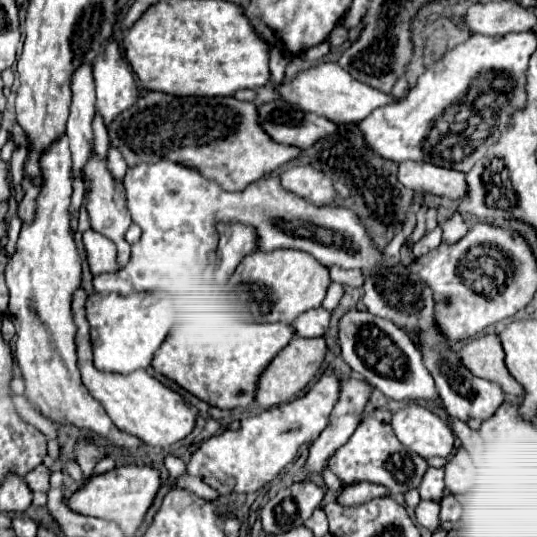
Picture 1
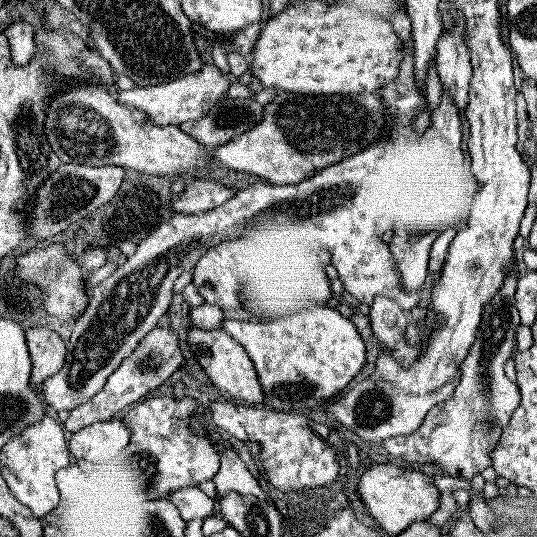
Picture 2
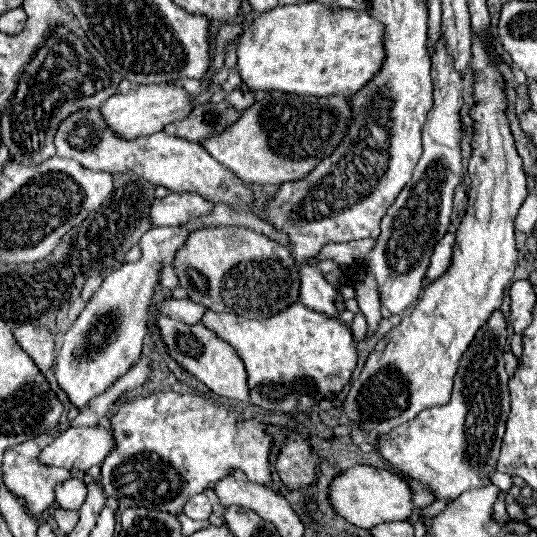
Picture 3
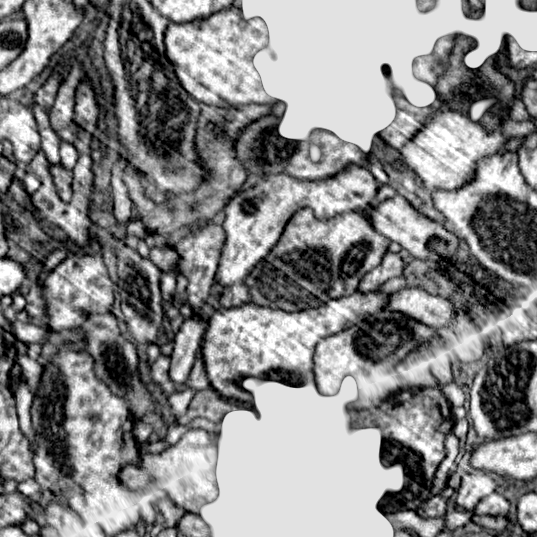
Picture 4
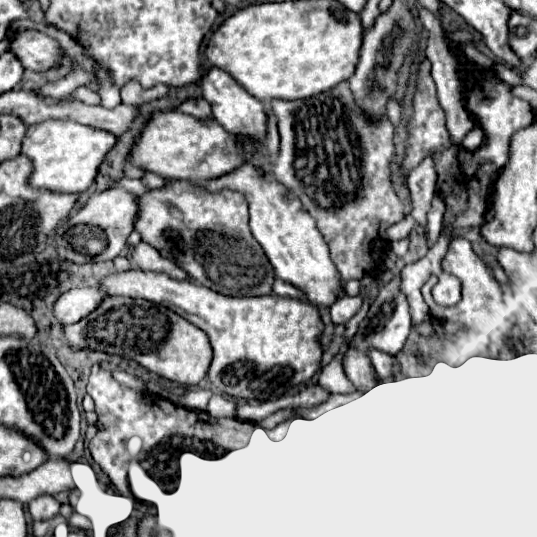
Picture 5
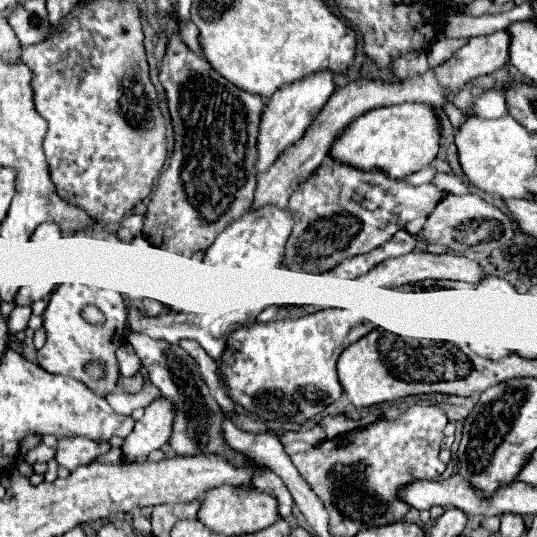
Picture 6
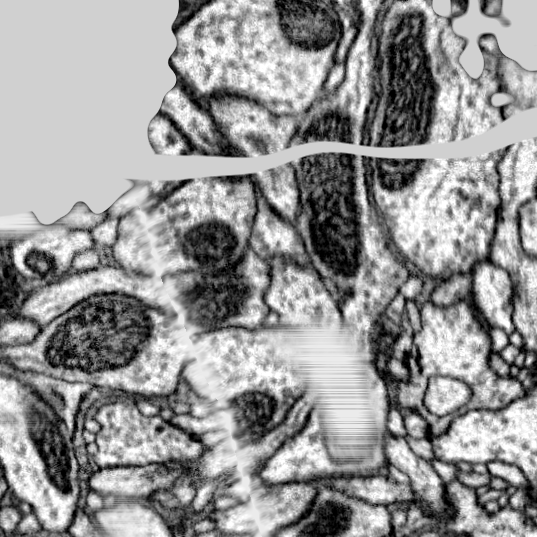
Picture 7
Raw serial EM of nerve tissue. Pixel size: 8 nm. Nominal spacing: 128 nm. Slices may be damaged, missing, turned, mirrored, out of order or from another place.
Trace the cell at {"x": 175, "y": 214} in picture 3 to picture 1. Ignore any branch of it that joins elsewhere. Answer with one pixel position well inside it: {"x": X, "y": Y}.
{"x": 315, "y": 186}

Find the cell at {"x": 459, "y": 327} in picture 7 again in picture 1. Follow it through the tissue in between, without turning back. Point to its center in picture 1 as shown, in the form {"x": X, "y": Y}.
{"x": 102, "y": 254}

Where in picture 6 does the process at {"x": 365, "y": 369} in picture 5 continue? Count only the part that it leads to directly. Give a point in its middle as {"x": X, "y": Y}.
{"x": 154, "y": 432}

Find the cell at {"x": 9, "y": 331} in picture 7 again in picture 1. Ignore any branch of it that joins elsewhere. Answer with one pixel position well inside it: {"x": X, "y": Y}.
{"x": 312, "y": 324}

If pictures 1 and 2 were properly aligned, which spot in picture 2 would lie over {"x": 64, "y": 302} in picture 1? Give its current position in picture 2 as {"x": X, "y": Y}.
{"x": 472, "y": 302}

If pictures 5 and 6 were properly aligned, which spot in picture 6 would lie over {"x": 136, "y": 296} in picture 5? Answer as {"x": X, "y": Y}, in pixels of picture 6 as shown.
{"x": 409, "y": 284}

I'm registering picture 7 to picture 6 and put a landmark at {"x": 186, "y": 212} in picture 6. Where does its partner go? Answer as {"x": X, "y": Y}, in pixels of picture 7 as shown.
{"x": 359, "y": 250}

